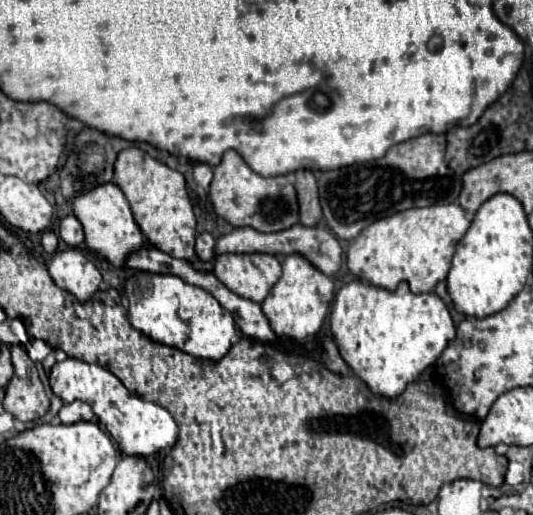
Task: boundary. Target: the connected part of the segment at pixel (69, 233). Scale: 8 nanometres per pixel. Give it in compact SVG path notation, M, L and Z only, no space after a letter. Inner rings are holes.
M74 215L64 217L62 223L60 223L60 237L62 237L70 247L78 247L78 245L84 241L82 223L80 223Z

